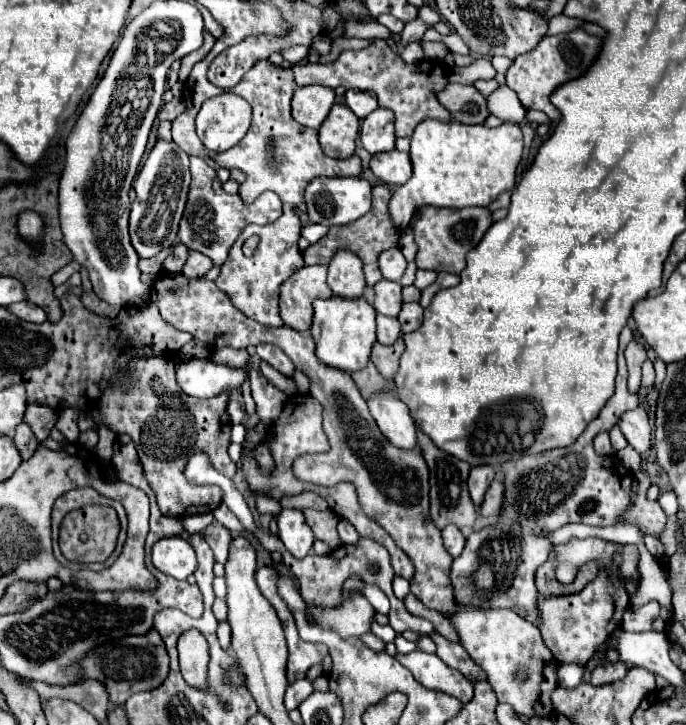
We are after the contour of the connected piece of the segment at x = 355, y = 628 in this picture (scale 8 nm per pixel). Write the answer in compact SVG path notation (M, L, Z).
M346 594L344 602L338 608L320 610L308 606L308 612L316 624L328 626L336 634L342 634L342 638L366 634L374 618L374 608L362 594Z

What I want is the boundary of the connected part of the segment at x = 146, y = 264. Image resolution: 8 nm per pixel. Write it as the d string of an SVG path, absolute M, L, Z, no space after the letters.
M173 245L161 250L156 256L149 259L141 259L139 261L139 269L141 273L158 274L161 270L164 260L173 252Z

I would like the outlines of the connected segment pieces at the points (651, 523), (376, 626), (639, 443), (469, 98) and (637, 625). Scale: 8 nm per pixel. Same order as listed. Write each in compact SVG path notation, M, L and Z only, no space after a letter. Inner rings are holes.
M638 471L634 474L634 490L632 490L632 504L626 510L626 522L638 522L642 526L642 534L660 534L666 526L666 514L660 510L658 502L646 500L646 490L650 486L648 474Z
M374 620L372 622L372 634L376 634L380 640L384 640L384 642L394 642L394 638L396 638L396 632L394 630L390 630L390 626L388 624L380 624L382 620Z
M636 408L636 410L628 410L626 414L622 414L620 422L618 422L624 438L628 440L628 444L636 450L636 452L646 452L652 444L652 428L648 422L648 414L644 408Z
M448 84L442 94L438 94L438 100L452 118L462 124L482 124L490 114L486 98L474 86Z
M648 602L640 608L632 608L632 614L624 616L620 626L622 630L628 630L628 632L652 632L654 630L652 624L658 618L658 612L660 612L658 602Z

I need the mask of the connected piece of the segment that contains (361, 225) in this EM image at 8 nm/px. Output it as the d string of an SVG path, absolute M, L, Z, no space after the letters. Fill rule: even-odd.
M380 184L380 186L374 186L372 188L372 208L366 216L362 216L358 222L350 222L346 226L330 226L328 228L328 234L324 238L320 238L316 244L310 244L306 250L304 250L304 262L306 266L312 266L312 264L322 264L322 266L328 266L332 254L340 248L346 248L346 250L352 250L354 254L358 254L364 262L364 272L366 272L366 286L372 288L376 282L382 280L382 272L378 268L378 256L388 250L388 248L396 248L398 242L400 242L400 232L398 228L392 224L390 220L390 212L388 212L388 200L390 200L392 192Z

